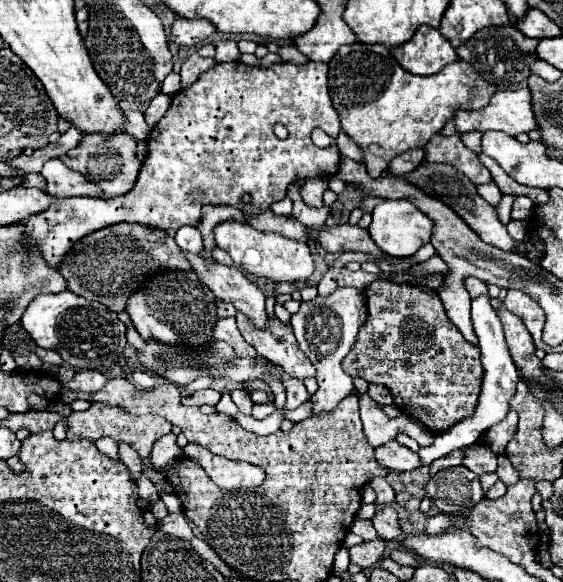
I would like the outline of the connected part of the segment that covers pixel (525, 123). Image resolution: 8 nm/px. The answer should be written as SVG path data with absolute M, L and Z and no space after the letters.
M527 86L519 90L497 90L489 106L471 112L457 112L455 126L457 134L471 130L501 130L505 134L517 136L521 132L535 130L537 118L533 114L531 92Z

